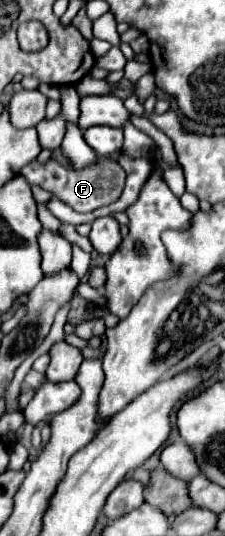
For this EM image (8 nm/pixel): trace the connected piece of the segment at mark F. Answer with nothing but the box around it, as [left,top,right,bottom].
[21,157,125,213]

